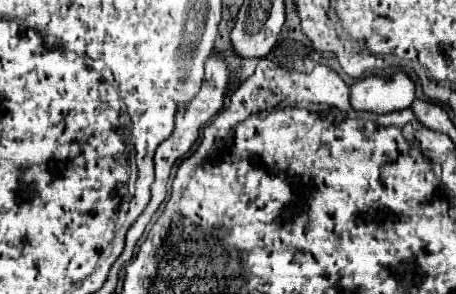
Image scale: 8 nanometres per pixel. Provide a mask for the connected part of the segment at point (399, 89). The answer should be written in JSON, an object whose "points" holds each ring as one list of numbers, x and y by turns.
{"points":[[403,74,393,78,369,76,351,86,351,106,363,112,391,114,409,108,415,100,415,84]]}

